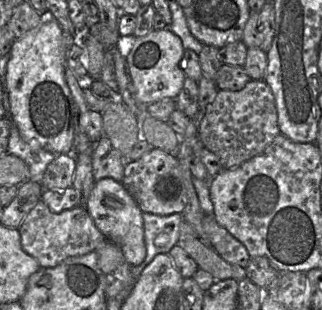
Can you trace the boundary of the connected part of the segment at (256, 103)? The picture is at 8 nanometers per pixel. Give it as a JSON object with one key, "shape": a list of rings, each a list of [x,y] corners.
{"shape":[[[249,81],[239,91],[219,90],[197,121],[201,145],[217,155],[224,169],[231,169],[262,154],[280,134],[275,97],[264,81]]]}

